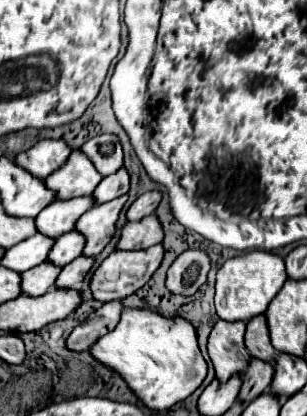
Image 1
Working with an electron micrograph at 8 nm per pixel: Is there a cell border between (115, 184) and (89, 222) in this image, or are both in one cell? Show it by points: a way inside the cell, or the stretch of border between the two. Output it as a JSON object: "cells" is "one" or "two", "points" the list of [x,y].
{"cells":"two","points":[[94,205],[102,204],[103,202],[108,202],[109,200],[114,200],[115,198],[120,198],[122,195],[128,194]]}

